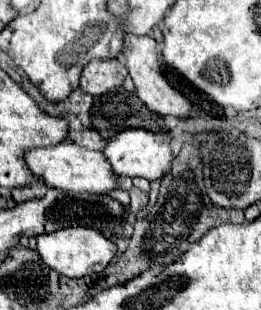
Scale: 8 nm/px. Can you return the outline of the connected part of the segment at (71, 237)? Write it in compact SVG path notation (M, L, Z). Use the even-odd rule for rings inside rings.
M63 228L63 230L51 232L51 234L37 236L37 252L39 252L41 260L49 268L57 270L59 274L63 274L67 278L83 278L83 276L93 276L95 272L99 272L101 264L103 264L103 268L109 264L109 260L115 256L115 244L109 242L97 230Z

